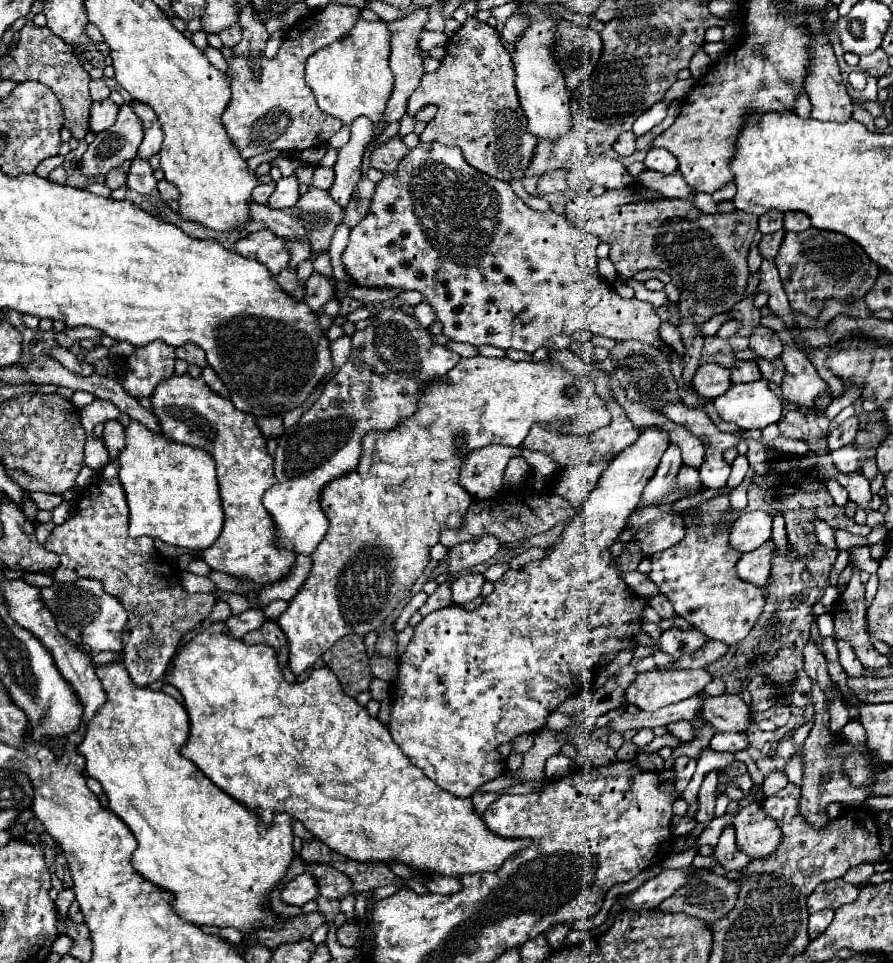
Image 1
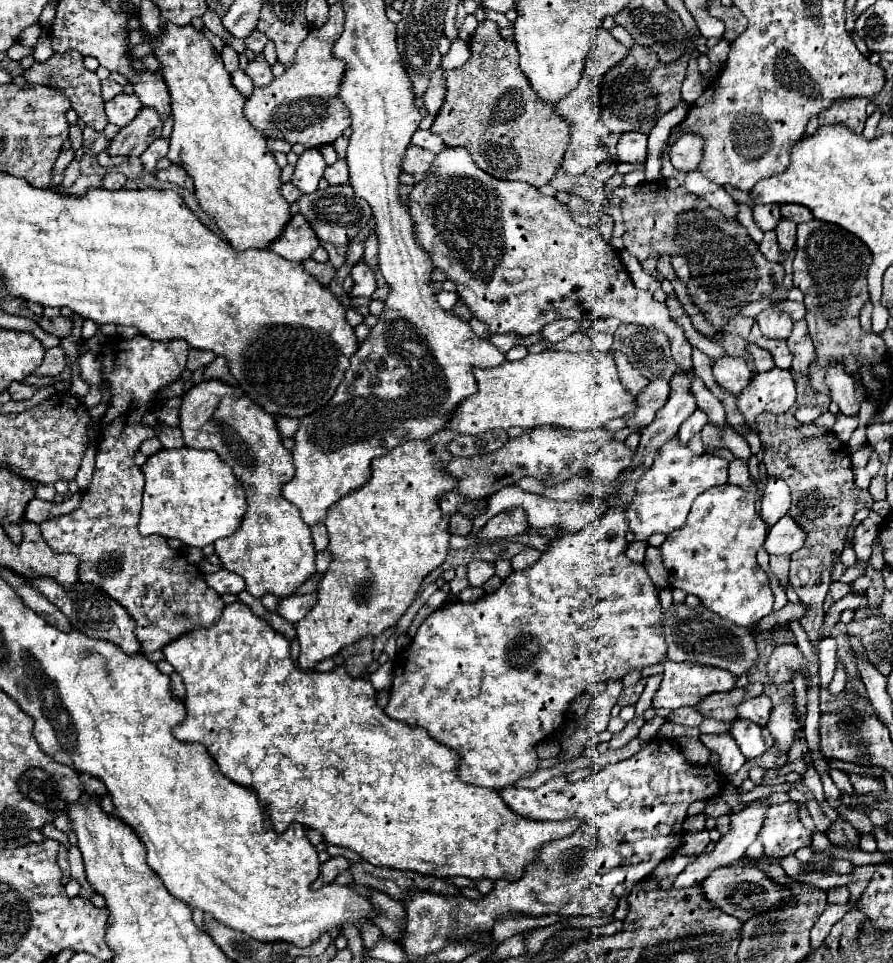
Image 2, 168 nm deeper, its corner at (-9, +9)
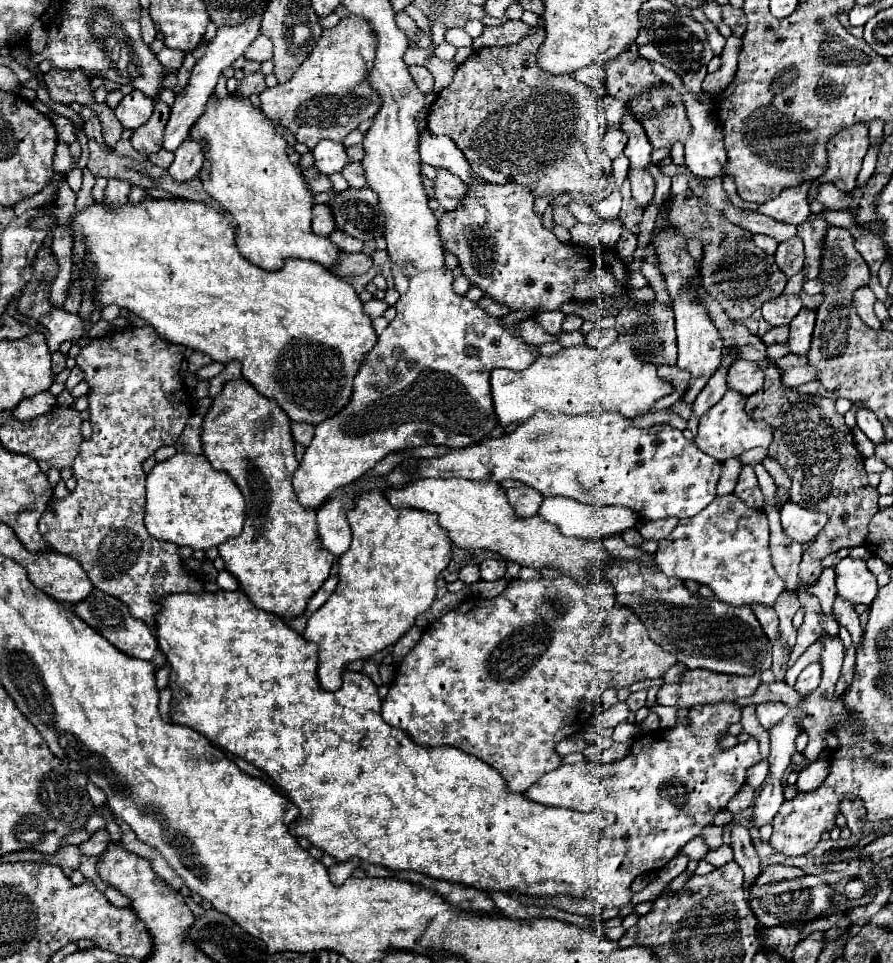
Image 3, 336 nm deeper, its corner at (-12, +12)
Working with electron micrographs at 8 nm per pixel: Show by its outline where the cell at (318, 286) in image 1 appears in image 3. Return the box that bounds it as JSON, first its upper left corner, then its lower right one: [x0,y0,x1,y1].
[329,230,363,252]

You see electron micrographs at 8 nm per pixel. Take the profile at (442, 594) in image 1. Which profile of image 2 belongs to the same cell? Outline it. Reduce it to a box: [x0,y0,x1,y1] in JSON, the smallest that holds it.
[450,567,470,595]

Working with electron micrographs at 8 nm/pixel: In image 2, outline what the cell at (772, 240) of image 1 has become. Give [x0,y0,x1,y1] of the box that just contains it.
[758,231,780,261]

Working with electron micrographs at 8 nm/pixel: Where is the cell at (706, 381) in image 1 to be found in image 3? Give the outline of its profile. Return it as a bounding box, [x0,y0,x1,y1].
[727,360,763,396]

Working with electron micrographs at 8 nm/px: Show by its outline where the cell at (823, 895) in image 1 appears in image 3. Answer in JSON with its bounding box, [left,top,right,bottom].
[843,880,865,900]

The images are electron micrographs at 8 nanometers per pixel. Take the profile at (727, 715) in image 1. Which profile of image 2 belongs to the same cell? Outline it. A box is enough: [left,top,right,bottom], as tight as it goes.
[738,695,772,727]

